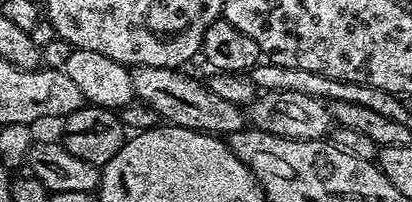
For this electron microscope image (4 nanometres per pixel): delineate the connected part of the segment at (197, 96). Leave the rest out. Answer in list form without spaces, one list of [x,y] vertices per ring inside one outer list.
[[[138,66],[131,74],[134,95],[171,126],[201,130],[205,134],[218,136],[228,136],[246,129],[247,114],[242,107],[230,100],[223,100],[204,81],[181,73],[185,72],[177,68]]]

